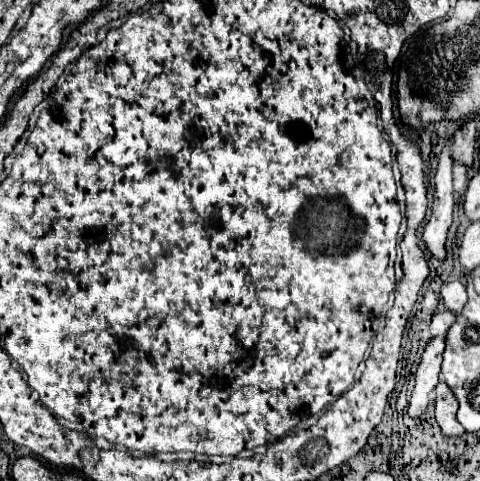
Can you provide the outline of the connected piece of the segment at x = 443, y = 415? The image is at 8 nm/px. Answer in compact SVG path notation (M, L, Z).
M440 380L436 386L436 422L440 424L444 436L464 434L462 424L456 420L456 412L458 412L458 400L454 392L448 388L446 382Z

